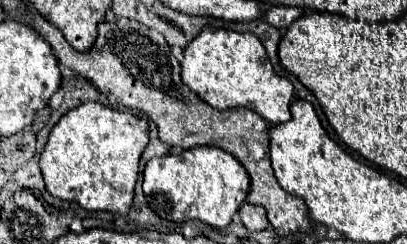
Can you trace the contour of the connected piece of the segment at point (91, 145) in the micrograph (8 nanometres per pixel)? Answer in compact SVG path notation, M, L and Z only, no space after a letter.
M85 102L69 110L51 130L41 152L41 172L47 190L61 200L73 200L85 210L107 210L127 214L139 176L139 158L149 144L147 120L107 108L99 102Z

